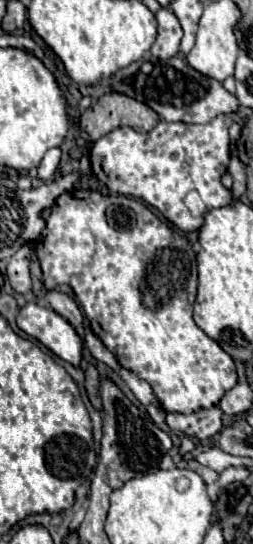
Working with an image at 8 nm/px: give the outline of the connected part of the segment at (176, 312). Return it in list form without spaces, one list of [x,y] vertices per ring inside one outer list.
[[[73,189],[69,193],[63,193],[61,197],[57,197],[55,205],[51,207],[51,215],[46,219],[45,231],[39,237],[39,245],[35,243],[35,249],[39,253],[39,263],[43,269],[43,283],[47,289],[51,289],[51,283],[69,283],[69,287],[75,293],[75,299],[79,301],[79,305],[85,311],[85,317],[91,323],[93,333],[103,341],[103,345],[115,355],[115,359],[129,371],[133,371],[139,379],[147,381],[153,389],[153,395],[157,397],[161,409],[165,413],[189,413],[189,411],[197,411],[201,407],[213,407],[221,401],[221,397],[237,383],[237,373],[235,373],[235,363],[233,359],[211,339],[207,337],[193,321],[193,303],[195,303],[195,293],[197,293],[197,263],[195,263],[195,253],[189,245],[189,241],[171,231],[159,217],[155,217],[143,203],[137,201],[137,227],[133,231],[127,233],[119,233],[115,229],[109,227],[105,211],[109,207],[109,199],[101,197],[101,193],[97,191],[85,191],[85,189]]]

